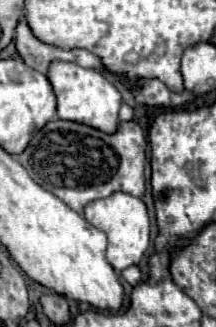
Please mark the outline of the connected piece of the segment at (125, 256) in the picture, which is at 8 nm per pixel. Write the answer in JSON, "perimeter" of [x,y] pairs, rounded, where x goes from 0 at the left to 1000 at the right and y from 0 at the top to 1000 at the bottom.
{"perimeter":[[[523,590],[495,609],[449,609],[412,621],[394,633],[394,670],[495,719],[495,798],[523,810],[532,829],[569,829],[606,810],[634,810],[699,749],[699,682],[681,633],[644,602],[616,602],[597,590]]]}

